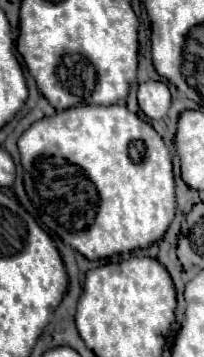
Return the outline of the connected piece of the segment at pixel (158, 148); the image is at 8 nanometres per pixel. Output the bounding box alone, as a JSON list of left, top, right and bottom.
[18,103,176,259]

